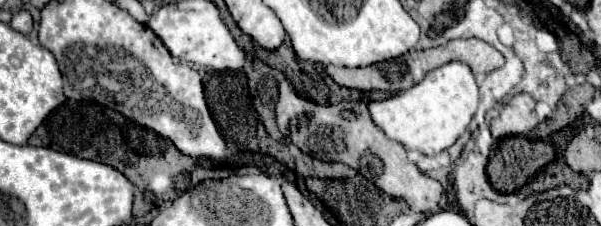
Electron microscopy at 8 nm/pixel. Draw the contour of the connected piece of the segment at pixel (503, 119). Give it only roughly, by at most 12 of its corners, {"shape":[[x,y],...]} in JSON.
{"shape":[[519,93],[491,121],[491,135],[525,137],[537,125],[535,101]]}

